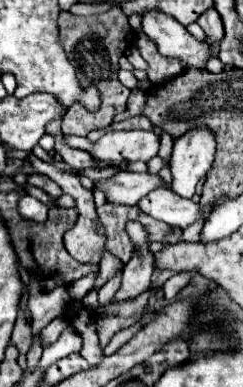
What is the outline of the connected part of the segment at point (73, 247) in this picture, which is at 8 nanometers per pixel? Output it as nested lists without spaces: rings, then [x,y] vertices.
[[[31,154],[27,161],[31,164],[31,167],[38,173],[43,173],[47,177],[51,177],[61,189],[63,193],[69,193],[73,199],[75,199],[75,207],[79,211],[79,217],[77,221],[73,223],[73,227],[63,235],[63,243],[65,243],[65,249],[67,253],[77,259],[79,263],[99,263],[99,257],[103,253],[103,243],[105,243],[105,237],[103,237],[103,227],[97,223],[97,211],[95,211],[95,203],[93,203],[93,193],[87,191],[77,175],[73,175],[73,171],[63,171],[63,169],[57,169],[53,163],[47,163],[38,159],[34,154]]]

